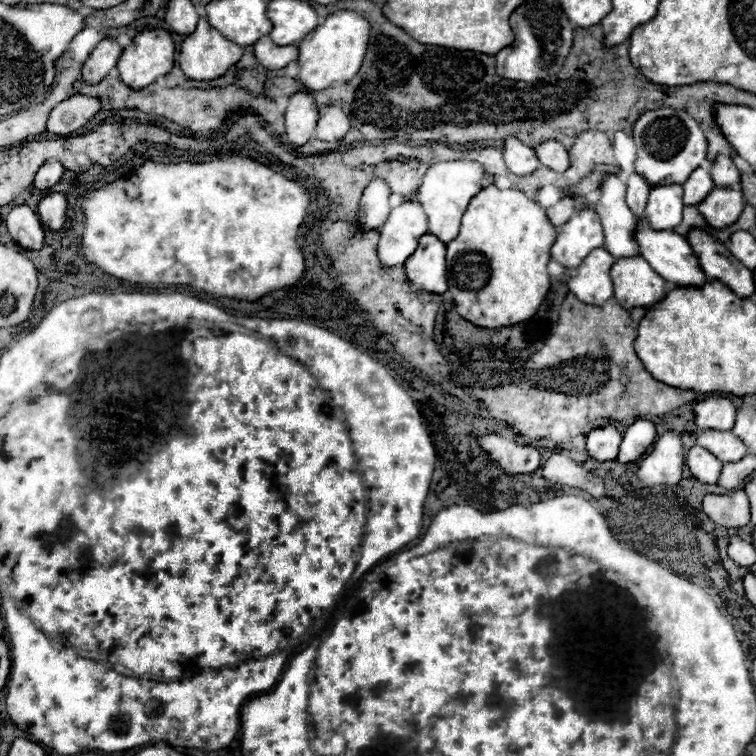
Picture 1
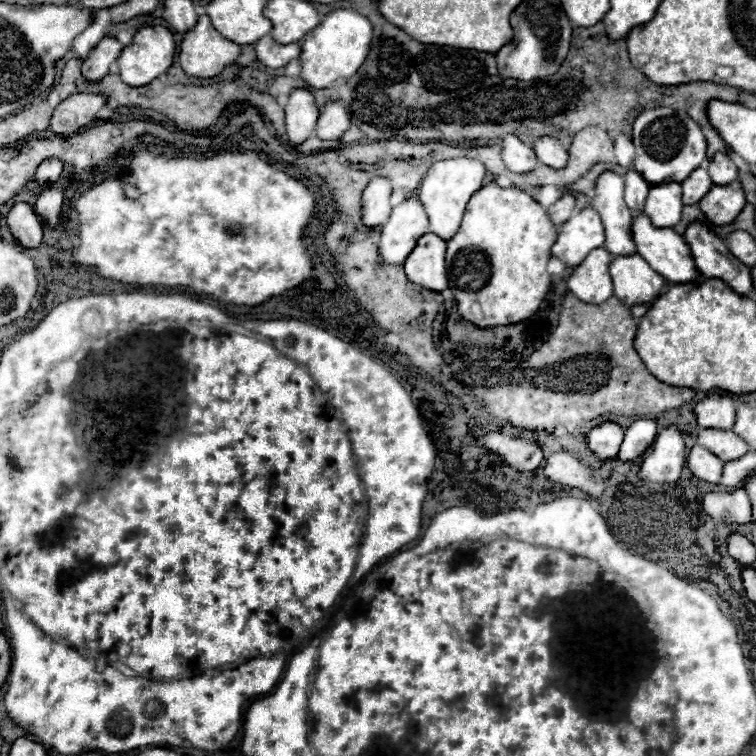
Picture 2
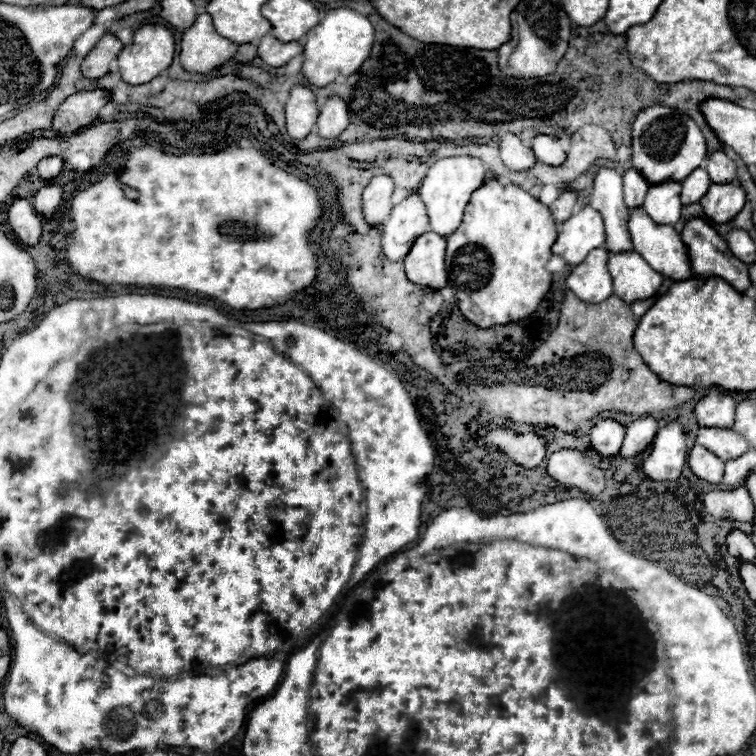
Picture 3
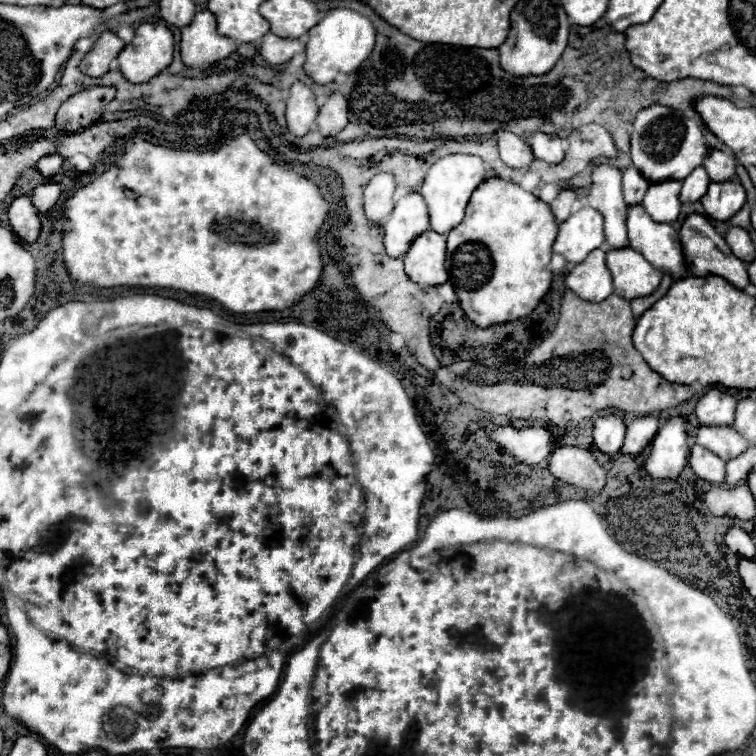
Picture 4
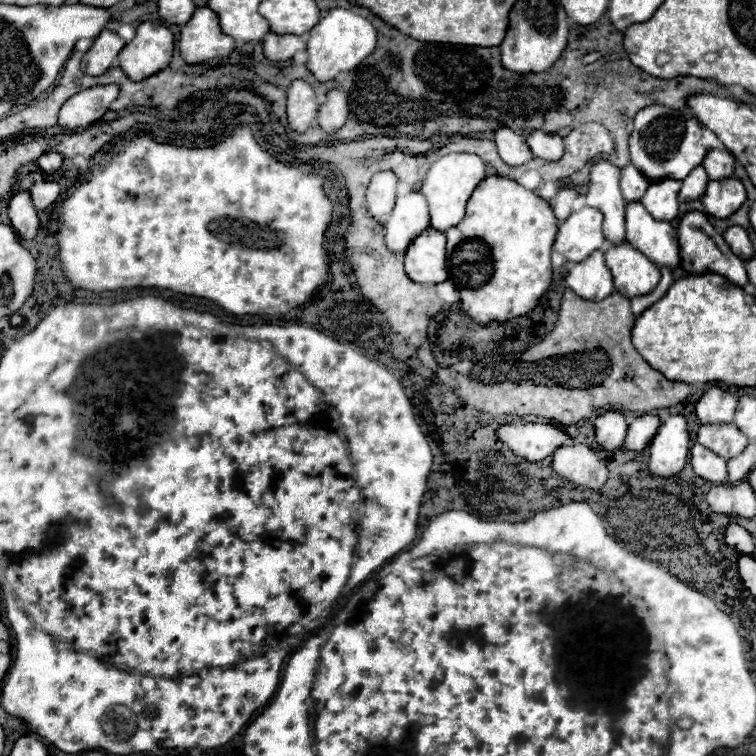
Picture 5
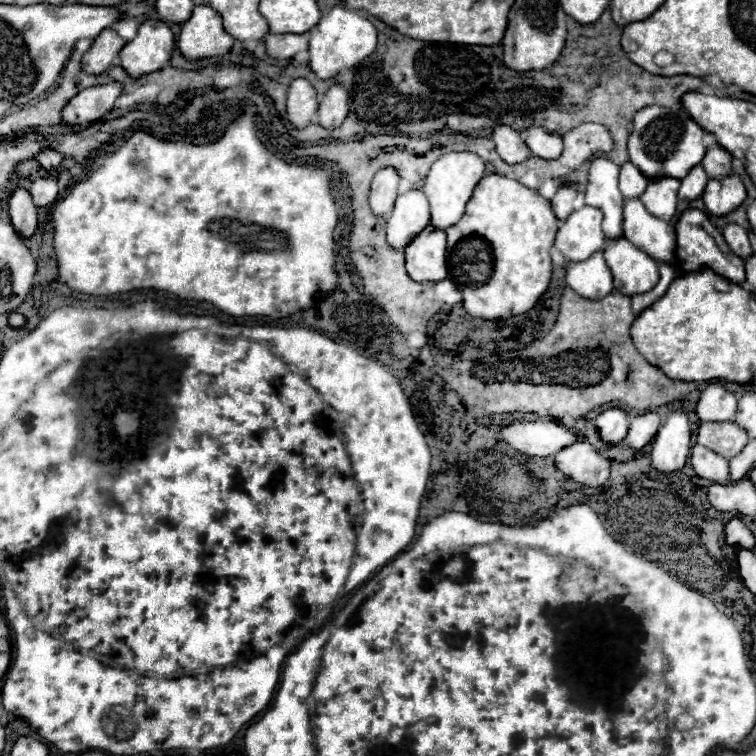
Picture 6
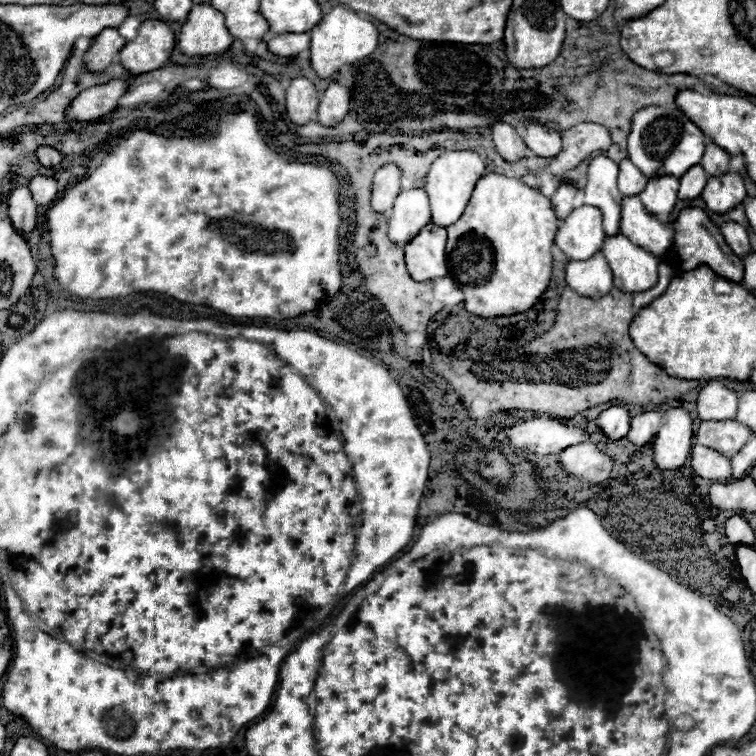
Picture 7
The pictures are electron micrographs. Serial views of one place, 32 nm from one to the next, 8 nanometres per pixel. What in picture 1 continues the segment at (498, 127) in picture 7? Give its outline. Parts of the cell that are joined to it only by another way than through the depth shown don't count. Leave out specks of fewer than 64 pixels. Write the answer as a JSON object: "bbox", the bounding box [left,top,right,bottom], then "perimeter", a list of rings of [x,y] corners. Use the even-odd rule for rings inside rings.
{"bbox":[504,136,542,176],"perimeter":[[[508,136],[504,140],[504,162],[510,168],[510,172],[514,172],[516,176],[530,176],[542,166],[536,152],[524,146],[514,136]]]}

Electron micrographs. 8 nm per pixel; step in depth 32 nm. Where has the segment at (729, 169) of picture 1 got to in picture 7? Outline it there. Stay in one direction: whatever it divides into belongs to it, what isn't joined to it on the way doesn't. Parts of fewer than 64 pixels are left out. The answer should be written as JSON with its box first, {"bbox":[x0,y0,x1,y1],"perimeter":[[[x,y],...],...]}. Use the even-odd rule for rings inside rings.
{"bbox":[700,144,730,176],"perimeter":[[[708,144],[700,164],[708,176],[722,176],[730,168],[730,154],[716,144]]]}

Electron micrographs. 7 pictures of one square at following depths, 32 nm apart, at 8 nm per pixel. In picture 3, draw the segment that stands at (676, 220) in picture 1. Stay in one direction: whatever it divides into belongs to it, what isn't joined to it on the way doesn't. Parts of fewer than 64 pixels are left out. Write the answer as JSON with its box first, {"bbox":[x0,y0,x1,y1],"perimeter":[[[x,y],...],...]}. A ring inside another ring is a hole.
{"bbox":[644,182,682,226],"perimeter":[[[680,182],[652,184],[646,194],[646,200],[644,200],[646,214],[650,214],[650,218],[656,224],[662,224],[662,226],[676,224],[680,220],[680,212],[682,212],[680,192],[682,192]]]}

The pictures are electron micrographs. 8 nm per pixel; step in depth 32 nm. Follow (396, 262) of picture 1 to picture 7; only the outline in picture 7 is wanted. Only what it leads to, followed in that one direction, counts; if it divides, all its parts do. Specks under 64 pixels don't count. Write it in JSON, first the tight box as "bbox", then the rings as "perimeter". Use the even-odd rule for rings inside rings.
{"bbox":[388,188,430,246],"perimeter":[[[422,188],[400,192],[388,218],[388,238],[396,246],[406,246],[430,222],[430,202]]]}

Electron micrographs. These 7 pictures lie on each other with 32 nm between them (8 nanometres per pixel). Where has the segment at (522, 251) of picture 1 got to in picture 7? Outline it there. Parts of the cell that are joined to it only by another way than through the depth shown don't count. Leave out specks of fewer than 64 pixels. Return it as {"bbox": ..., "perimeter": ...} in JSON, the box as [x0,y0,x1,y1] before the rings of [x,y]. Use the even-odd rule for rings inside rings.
{"bbox":[446,174,560,318],"perimeter":[[[502,174],[482,176],[462,218],[446,228],[446,256],[450,262],[456,262],[448,264],[448,274],[464,294],[464,308],[482,318],[514,316],[530,310],[550,284],[550,248],[558,226],[560,220],[552,210],[550,198],[538,190],[518,178],[506,178]],[[464,236],[472,236],[472,240],[476,236],[478,244],[484,242],[490,248],[456,248],[458,238]]]}

